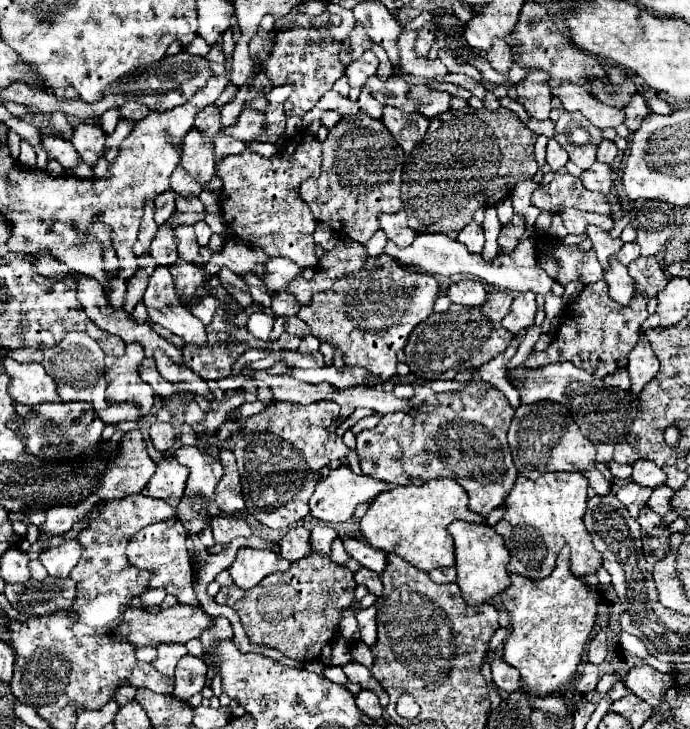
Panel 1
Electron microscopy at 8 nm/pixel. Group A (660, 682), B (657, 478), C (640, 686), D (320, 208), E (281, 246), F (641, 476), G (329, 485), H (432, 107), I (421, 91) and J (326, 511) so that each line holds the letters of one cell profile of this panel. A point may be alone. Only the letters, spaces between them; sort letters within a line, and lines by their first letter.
A C
B F
D
E
G J
H I

